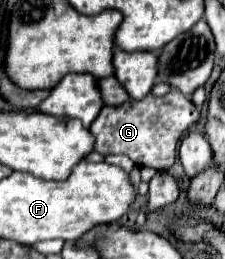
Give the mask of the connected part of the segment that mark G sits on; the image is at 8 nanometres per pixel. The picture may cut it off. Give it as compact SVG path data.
M171 89L163 97L153 97L149 93L143 101L125 101L115 107L105 105L91 123L91 133L97 139L95 151L103 155L125 153L135 165L167 171L177 159L177 145L181 137L197 119L199 111L193 107L191 99L183 97L177 89Z

